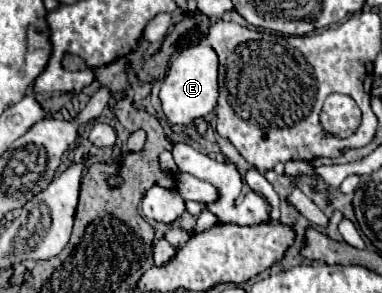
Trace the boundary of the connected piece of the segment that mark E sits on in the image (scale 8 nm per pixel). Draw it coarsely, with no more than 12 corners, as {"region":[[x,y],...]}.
{"region":[[186,47],[160,87],[174,125],[206,117],[218,99],[218,55]]}

